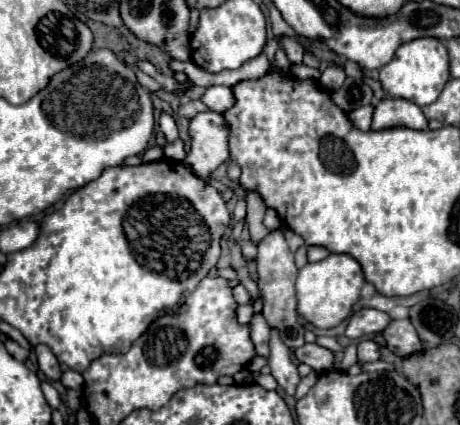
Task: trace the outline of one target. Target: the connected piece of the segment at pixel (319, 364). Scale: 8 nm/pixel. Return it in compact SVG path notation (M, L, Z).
M304 343L302 347L296 349L296 359L300 363L310 365L318 375L324 371L330 371L334 365L334 353L326 347L320 347L318 343Z

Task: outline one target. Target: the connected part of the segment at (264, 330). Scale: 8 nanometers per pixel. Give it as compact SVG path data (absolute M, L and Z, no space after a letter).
M254 313L252 315L252 321L250 321L250 339L256 347L256 353L264 359L270 357L270 327L268 323L264 321L264 317L260 313Z

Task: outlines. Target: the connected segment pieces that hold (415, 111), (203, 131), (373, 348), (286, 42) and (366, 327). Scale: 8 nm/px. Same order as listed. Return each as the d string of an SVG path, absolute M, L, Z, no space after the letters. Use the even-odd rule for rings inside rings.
M386 97L374 109L372 129L380 131L388 127L408 127L408 129L424 131L428 129L428 119L414 101Z
M206 111L190 119L192 137L192 171L200 179L208 179L222 163L228 161L228 125L220 113Z
M364 339L358 343L358 361L360 363L368 363L368 361L378 361L380 359L380 347L370 341L370 339Z
M282 35L282 37L278 37L278 43L280 43L280 47L286 51L286 55L288 55L288 59L290 59L292 63L300 63L300 61L302 61L304 47L296 41L296 37Z
M360 309L356 311L346 327L346 337L360 339L370 333L382 333L390 325L392 317L378 309Z

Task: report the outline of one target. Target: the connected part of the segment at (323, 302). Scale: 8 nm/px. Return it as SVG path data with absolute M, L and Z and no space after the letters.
M328 255L320 263L308 263L298 271L296 279L296 299L298 313L318 329L330 329L340 325L350 313L354 303L360 297L360 289L364 285L364 275L356 259L350 255Z

